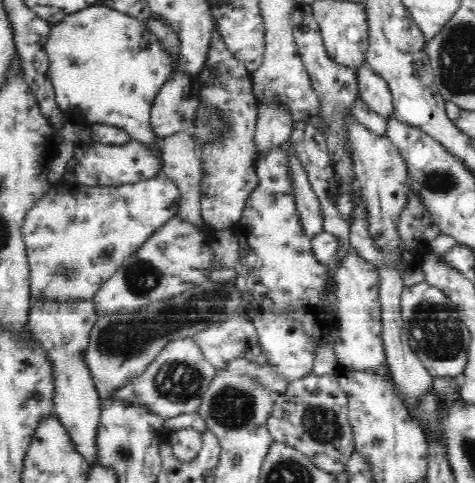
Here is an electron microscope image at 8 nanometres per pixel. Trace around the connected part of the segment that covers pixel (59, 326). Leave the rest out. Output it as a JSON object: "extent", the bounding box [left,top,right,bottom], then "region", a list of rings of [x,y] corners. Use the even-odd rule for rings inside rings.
{"extent":[29,301,103,464],"region":[[[81,301],[77,304],[46,304],[42,308],[32,308],[29,316],[29,332],[32,337],[42,346],[44,352],[48,354],[48,361],[51,362],[54,376],[54,410],[53,414],[58,415],[59,421],[69,432],[71,441],[75,443],[79,454],[92,464],[96,464],[96,430],[99,426],[100,414],[103,409],[103,402],[99,400],[91,371],[85,364],[85,350],[89,346],[89,334],[98,319],[95,310],[95,303],[91,301]]]}

